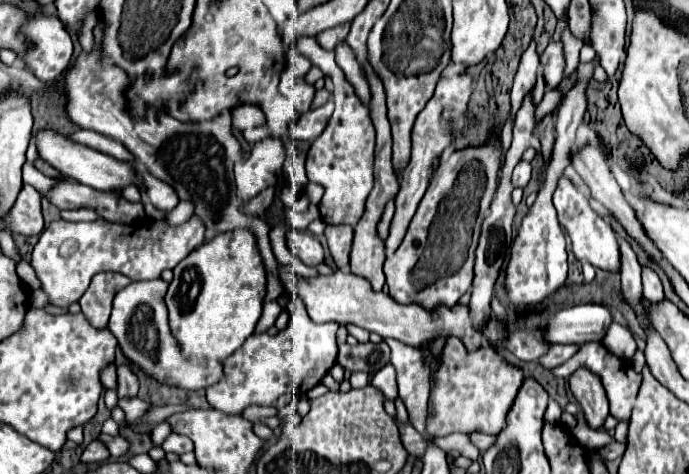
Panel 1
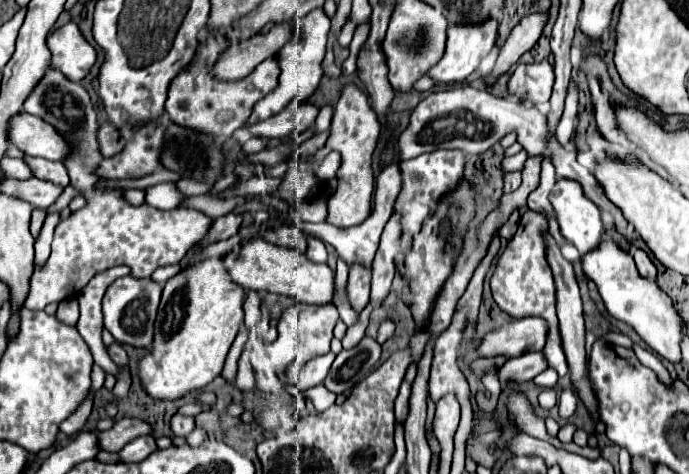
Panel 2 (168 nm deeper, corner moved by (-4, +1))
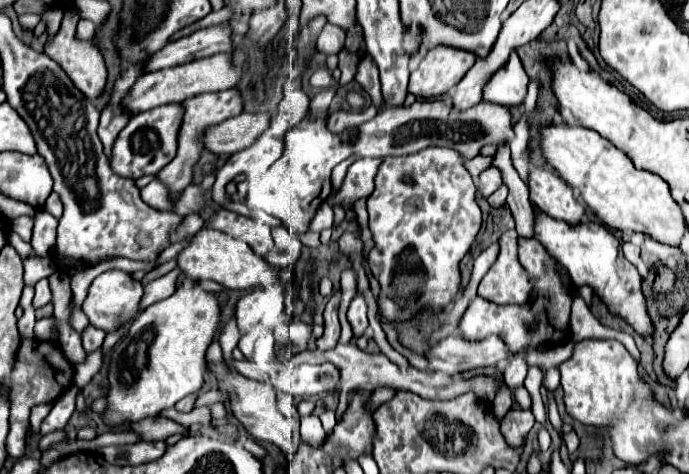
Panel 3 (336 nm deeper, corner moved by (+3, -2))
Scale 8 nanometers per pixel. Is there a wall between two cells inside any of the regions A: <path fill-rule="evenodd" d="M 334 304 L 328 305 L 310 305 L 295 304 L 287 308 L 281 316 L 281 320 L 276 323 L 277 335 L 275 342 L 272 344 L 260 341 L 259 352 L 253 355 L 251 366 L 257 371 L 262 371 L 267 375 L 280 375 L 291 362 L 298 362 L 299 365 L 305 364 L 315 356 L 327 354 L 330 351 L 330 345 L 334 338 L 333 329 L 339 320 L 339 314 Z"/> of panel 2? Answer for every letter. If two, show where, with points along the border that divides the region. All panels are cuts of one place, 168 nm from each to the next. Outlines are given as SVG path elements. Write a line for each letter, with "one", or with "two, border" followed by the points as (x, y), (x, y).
A: one

